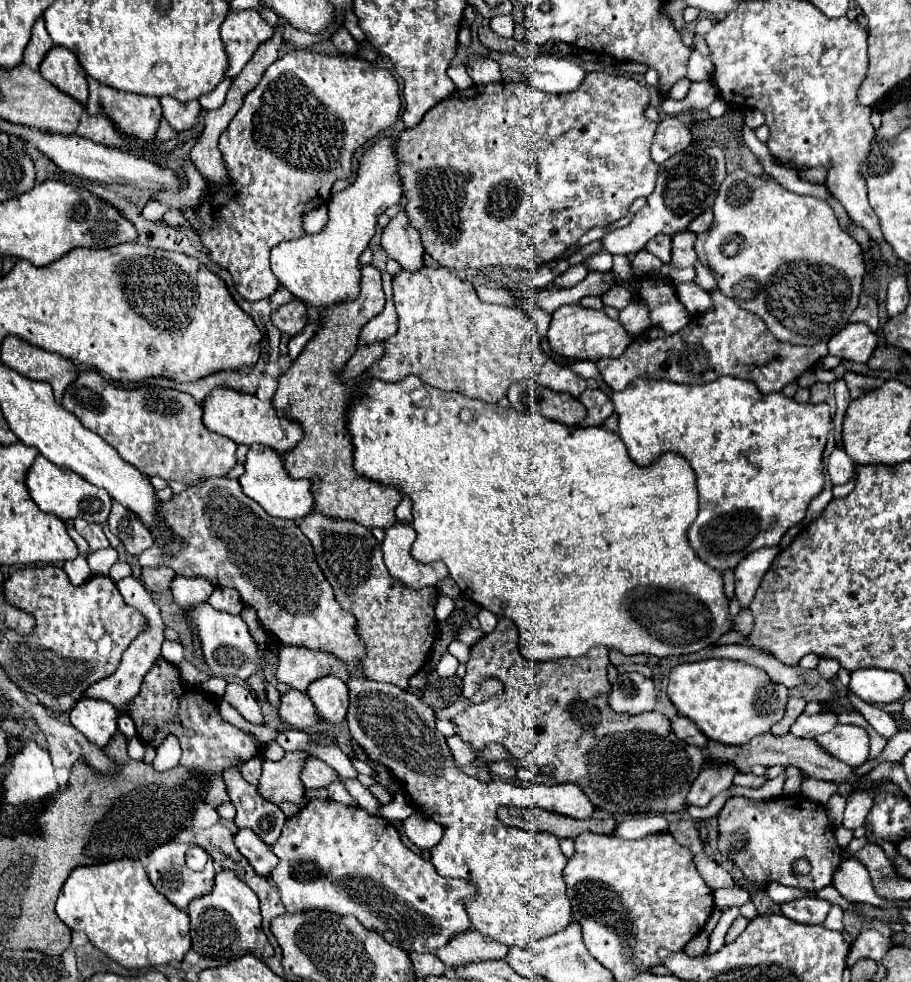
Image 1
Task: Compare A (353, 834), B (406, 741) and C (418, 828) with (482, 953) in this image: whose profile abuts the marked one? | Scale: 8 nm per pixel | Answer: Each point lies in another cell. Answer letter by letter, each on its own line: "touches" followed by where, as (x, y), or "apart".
A: touches (453, 938)
B: touches (491, 938)
C: apart

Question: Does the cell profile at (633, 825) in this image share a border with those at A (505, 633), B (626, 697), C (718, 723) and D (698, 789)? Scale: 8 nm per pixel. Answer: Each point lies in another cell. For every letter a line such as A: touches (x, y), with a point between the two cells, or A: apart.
A: touches (647, 813)
B: apart
C: apart
D: apart

